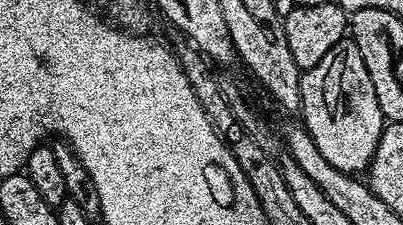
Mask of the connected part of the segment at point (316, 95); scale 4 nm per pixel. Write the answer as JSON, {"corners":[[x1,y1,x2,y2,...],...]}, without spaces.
{"corners":[[351,37,340,39,318,65,301,74,300,81,302,124,314,137,322,157,339,171,367,172,386,120,382,109,378,109,378,93,374,93,374,81,366,73,366,61,362,61,358,45]]}

